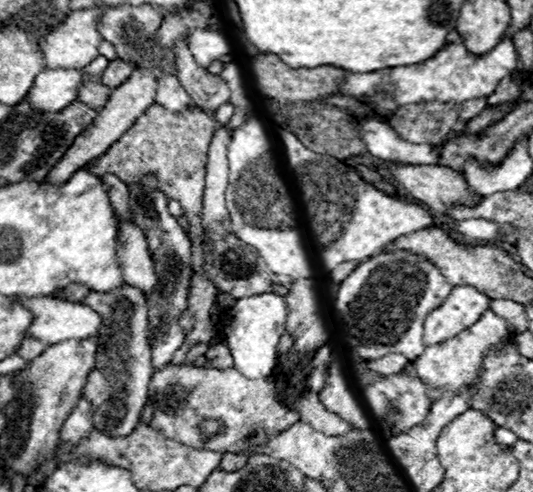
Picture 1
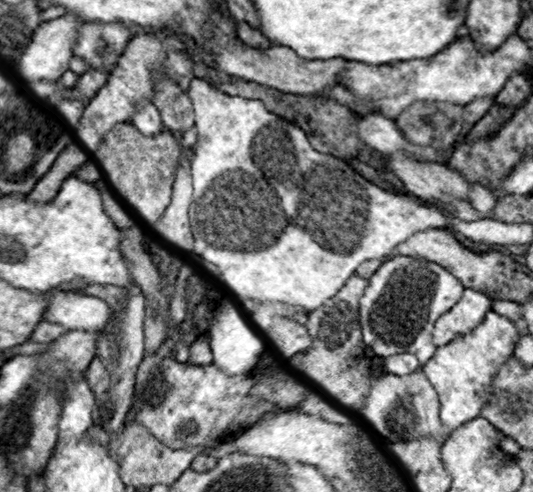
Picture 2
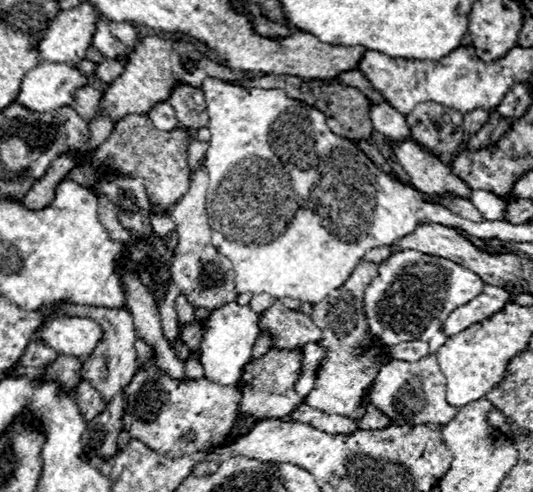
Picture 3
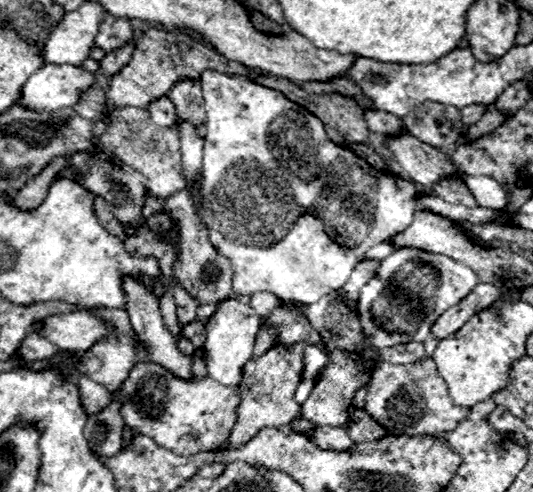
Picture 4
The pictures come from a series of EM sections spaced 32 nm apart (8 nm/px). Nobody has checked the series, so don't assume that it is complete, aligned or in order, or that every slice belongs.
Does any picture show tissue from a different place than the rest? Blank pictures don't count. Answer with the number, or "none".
none

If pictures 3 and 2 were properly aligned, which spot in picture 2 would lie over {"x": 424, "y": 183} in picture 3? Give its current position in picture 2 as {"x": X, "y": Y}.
{"x": 417, "y": 186}

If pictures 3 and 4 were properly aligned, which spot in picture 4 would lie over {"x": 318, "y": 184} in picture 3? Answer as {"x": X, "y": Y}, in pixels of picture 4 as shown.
{"x": 319, "y": 192}

